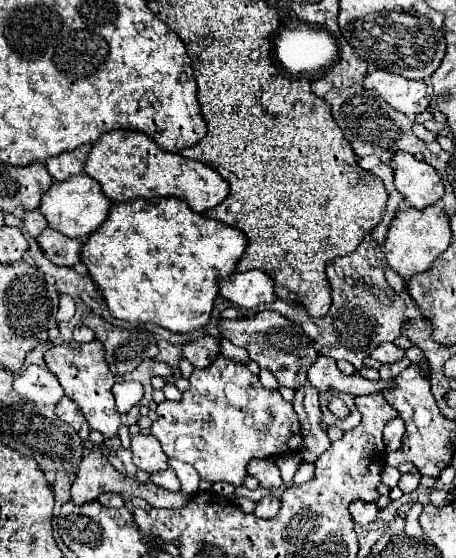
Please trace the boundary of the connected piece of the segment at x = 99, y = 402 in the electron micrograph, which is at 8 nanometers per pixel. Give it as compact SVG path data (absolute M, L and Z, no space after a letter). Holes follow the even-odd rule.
M97 339L89 341L89 343L77 343L77 341L71 341L71 343L63 343L63 345L55 345L51 347L47 353L45 353L45 363L49 367L51 373L55 373L59 377L59 383L65 391L65 395L69 399L73 399L77 403L77 407L81 409L81 413L85 415L87 423L91 429L97 429L99 433L103 433L103 437L117 437L117 429L121 425L133 425L139 417L139 409L143 405L147 405L151 401L151 393L153 393L153 387L151 387L151 377L163 376L166 377L172 373L173 367L169 367L167 363L159 361L143 361L139 363L139 367L127 375L113 375L107 367L107 361L105 361L105 351L103 351L103 343L99 343ZM117 381L139 381L145 389L145 395L143 399L125 415L121 415L115 407L115 397L113 397L113 385Z

